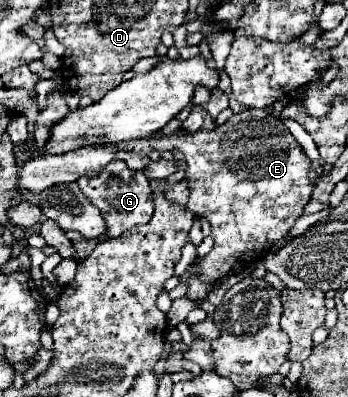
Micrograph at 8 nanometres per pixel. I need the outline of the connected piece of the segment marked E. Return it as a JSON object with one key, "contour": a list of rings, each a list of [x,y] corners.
{"contour":[[[248,108],[234,114],[214,130],[200,130],[198,134],[170,134],[162,138],[142,138],[120,142],[118,148],[144,152],[150,150],[180,150],[186,156],[190,200],[186,208],[202,214],[212,224],[214,246],[204,258],[196,258],[188,270],[178,276],[186,286],[198,278],[214,284],[224,276],[240,274],[244,268],[262,260],[270,246],[282,240],[304,206],[310,202],[310,158],[296,138],[288,132],[280,118],[266,110]]]}

